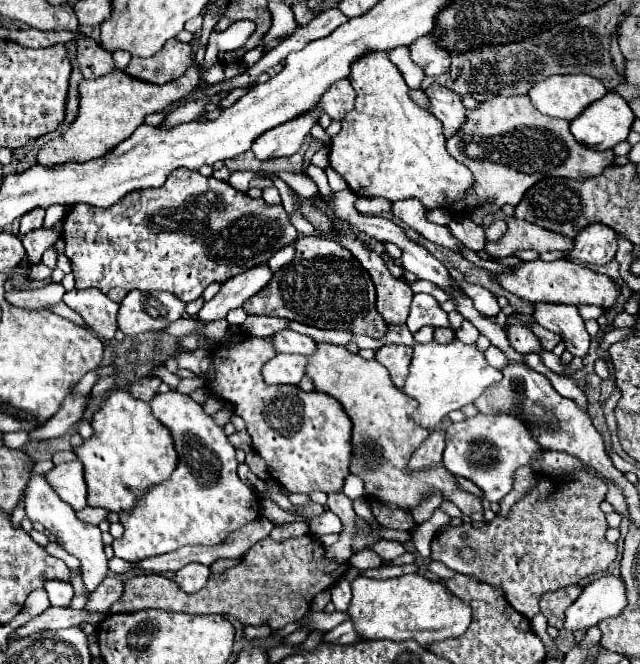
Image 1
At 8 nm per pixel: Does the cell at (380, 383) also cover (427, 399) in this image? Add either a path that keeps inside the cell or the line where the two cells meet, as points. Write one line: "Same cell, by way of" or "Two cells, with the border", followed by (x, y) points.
Two cells, with the border (401, 390), (408, 397), (412, 397), (412, 399), (417, 401), (413, 420), (421, 428), (427, 429), (429, 432)

